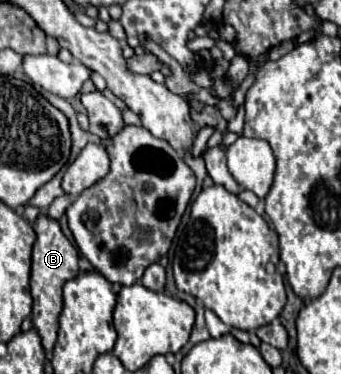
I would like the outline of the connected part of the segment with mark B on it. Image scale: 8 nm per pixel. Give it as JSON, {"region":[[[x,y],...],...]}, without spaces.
{"region":[[[40,215],[34,223],[36,243],[32,249],[32,275],[30,275],[30,293],[34,299],[32,305],[32,325],[42,339],[42,347],[46,353],[54,349],[56,331],[58,331],[58,315],[62,311],[62,285],[78,275],[78,251],[62,233],[58,221]]]}

